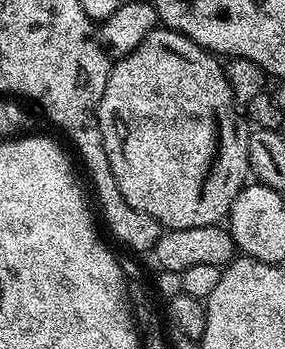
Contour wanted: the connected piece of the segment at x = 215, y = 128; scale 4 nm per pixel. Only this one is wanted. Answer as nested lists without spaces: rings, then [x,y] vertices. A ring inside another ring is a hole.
[[[168,27],[153,29],[151,35],[147,35],[147,39],[143,39],[140,47],[131,51],[131,55],[120,58],[110,68],[107,87],[103,91],[100,104],[97,105],[97,122],[101,128],[107,159],[111,163],[111,171],[117,169],[117,160],[121,160],[121,173],[116,173],[115,179],[123,199],[127,199],[127,203],[138,209],[140,213],[154,217],[166,230],[207,227],[224,222],[230,207],[233,206],[234,199],[237,197],[237,192],[245,188],[247,178],[250,176],[249,152],[247,151],[250,130],[245,129],[246,122],[243,117],[243,122],[241,122],[237,109],[239,109],[239,105],[238,102],[234,101],[233,92],[227,83],[224,64],[214,54],[210,53],[208,49],[204,49],[199,43],[195,43],[185,33],[179,33]]]

